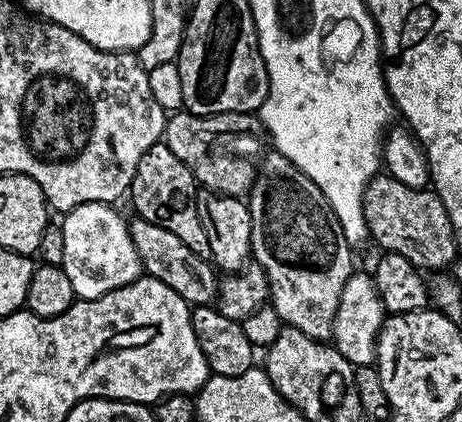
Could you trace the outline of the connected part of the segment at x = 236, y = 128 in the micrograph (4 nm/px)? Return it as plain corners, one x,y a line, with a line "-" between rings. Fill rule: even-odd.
186,110
178,111
172,117
170,115
164,123
163,142
169,146
169,150
193,169
196,181
206,191
239,199
246,197
255,180
256,165
250,159
226,152
213,154
211,148
213,149
215,139
222,135
258,133
261,128
258,115
249,112
226,112
216,116
195,116

